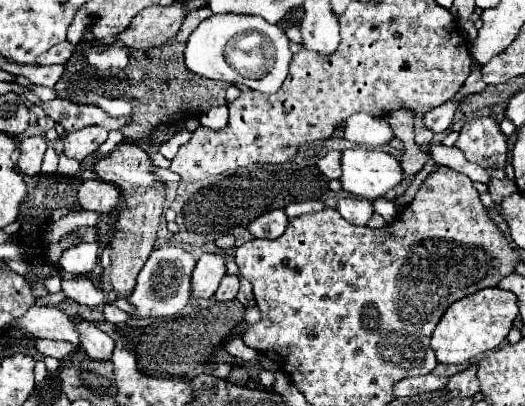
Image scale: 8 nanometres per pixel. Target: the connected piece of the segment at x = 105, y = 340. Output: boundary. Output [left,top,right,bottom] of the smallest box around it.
[76,320,114,360]

